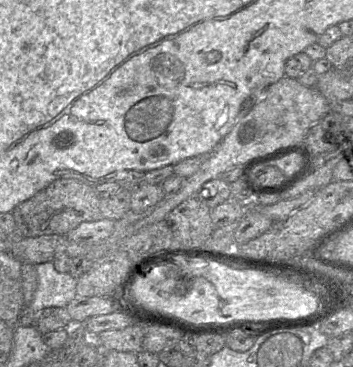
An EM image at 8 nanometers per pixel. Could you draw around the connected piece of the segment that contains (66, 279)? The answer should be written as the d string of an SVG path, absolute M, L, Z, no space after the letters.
M53 262L36 265L37 288L28 305L33 311L40 312L48 307L63 307L76 296L77 279L69 273L58 272Z

